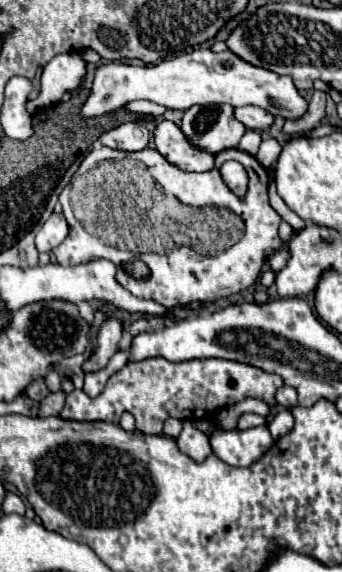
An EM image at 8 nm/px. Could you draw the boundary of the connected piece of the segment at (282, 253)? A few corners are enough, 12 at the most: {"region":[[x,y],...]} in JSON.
{"region":[[280,249],[268,259],[274,273],[286,265],[288,251]]}

